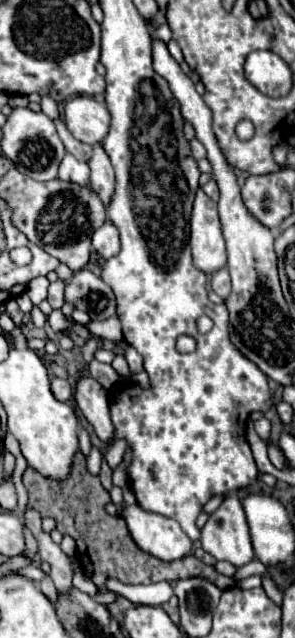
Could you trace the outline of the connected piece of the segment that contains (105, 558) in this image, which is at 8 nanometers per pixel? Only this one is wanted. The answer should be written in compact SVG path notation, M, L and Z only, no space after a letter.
M77 452L73 458L71 472L65 480L53 480L41 476L37 470L27 468L23 474L23 484L29 492L29 508L37 510L43 518L51 516L57 520L57 530L61 534L69 534L77 542L77 560L83 572L93 580L93 584L99 588L99 592L107 592L107 578L117 578L123 584L151 584L175 578L175 568L197 568L197 574L205 574L207 580L213 580L221 590L231 588L235 584L233 578L227 578L219 574L213 566L207 566L195 556L185 556L181 562L161 562L131 540L131 534L127 530L127 524L123 516L109 516L105 512L105 504L111 502L109 492L101 486L99 476L89 474L87 470L87 458L83 452Z

